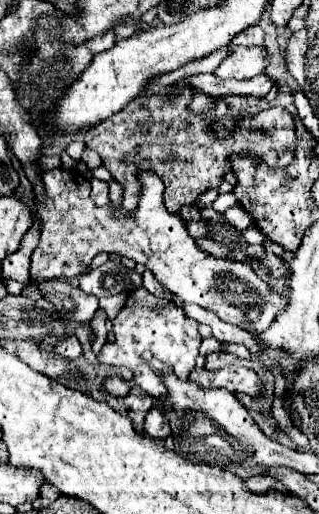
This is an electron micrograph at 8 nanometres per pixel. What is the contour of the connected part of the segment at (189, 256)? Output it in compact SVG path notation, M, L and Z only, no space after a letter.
M61 168L45 170L43 182L47 202L37 204L43 230L39 246L31 254L31 278L71 280L85 272L99 252L119 254L147 266L157 282L181 300L215 312L227 324L257 334L265 332L281 308L285 308L287 298L269 288L247 262L223 260L199 250L195 240L187 234L185 222L177 214L167 212L163 204L163 182L159 176L153 172L141 172L139 178L143 184L139 208L125 214L123 208L96 206L89 196L91 184L83 182L79 172Z

